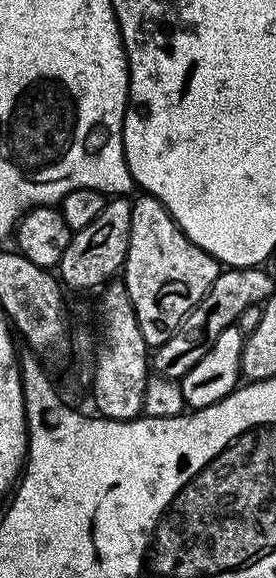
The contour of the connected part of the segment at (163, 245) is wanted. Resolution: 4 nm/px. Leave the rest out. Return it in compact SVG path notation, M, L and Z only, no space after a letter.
M150 193L140 194L140 199L137 198L131 205L131 228L129 229L129 249L127 250L127 259L123 263L123 270L121 272L121 282L127 287L129 297L133 301L133 309L137 313L137 325L141 325L141 337L145 337L148 348L154 349L165 345L165 341L169 341L169 337L173 337L173 333L181 325L181 321L188 315L190 311L205 297L205 293L213 285L213 281L217 281L221 264L218 259L214 259L208 251L201 249L197 244L190 239L187 234L175 223L175 218L165 209L165 205L160 199L156 199Z

